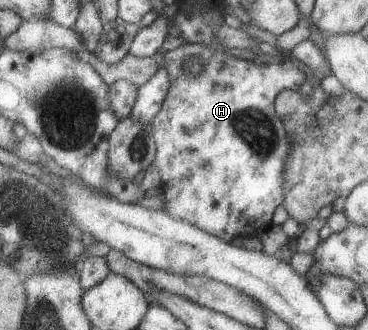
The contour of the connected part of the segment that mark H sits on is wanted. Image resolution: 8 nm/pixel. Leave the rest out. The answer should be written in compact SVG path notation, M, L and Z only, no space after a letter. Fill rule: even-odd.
M183 44L180 47L175 47L171 51L164 53L164 67L169 77L169 90L167 96L163 99L158 113L151 123L151 136L156 146L152 165L159 172L160 188L162 189L163 208L171 217L175 217L184 223L189 223L207 231L210 235L217 237L225 242L230 242L231 238L240 236L257 236L263 229L271 225L271 217L275 208L282 206L283 202L283 165L285 165L285 157L289 153L289 141L287 141L287 133L283 129L279 117L274 113L274 100L277 93L283 89L297 91L299 85L307 80L305 73L295 65L296 63L290 58L277 62L276 64L263 63L261 60L241 61L237 60L221 51L221 49L209 49L205 44ZM187 57L195 57L201 63L201 71L197 75L191 75L183 69L183 61L187 61Z

